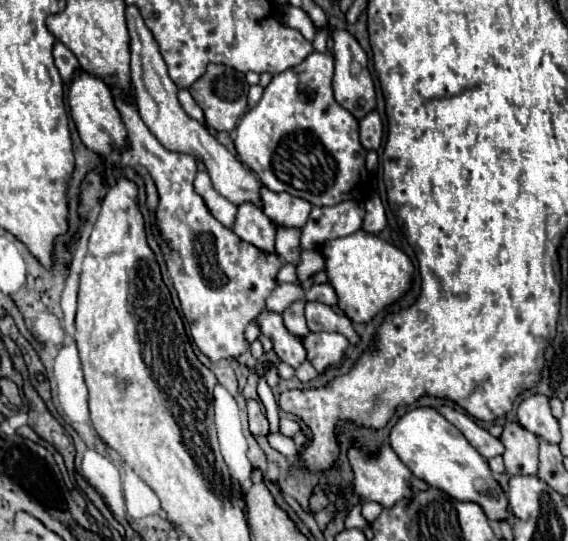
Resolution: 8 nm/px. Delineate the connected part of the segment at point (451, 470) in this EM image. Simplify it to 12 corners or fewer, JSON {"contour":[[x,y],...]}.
{"contour":[[438,410],[400,416],[390,446],[416,478],[508,518],[488,462]]}

